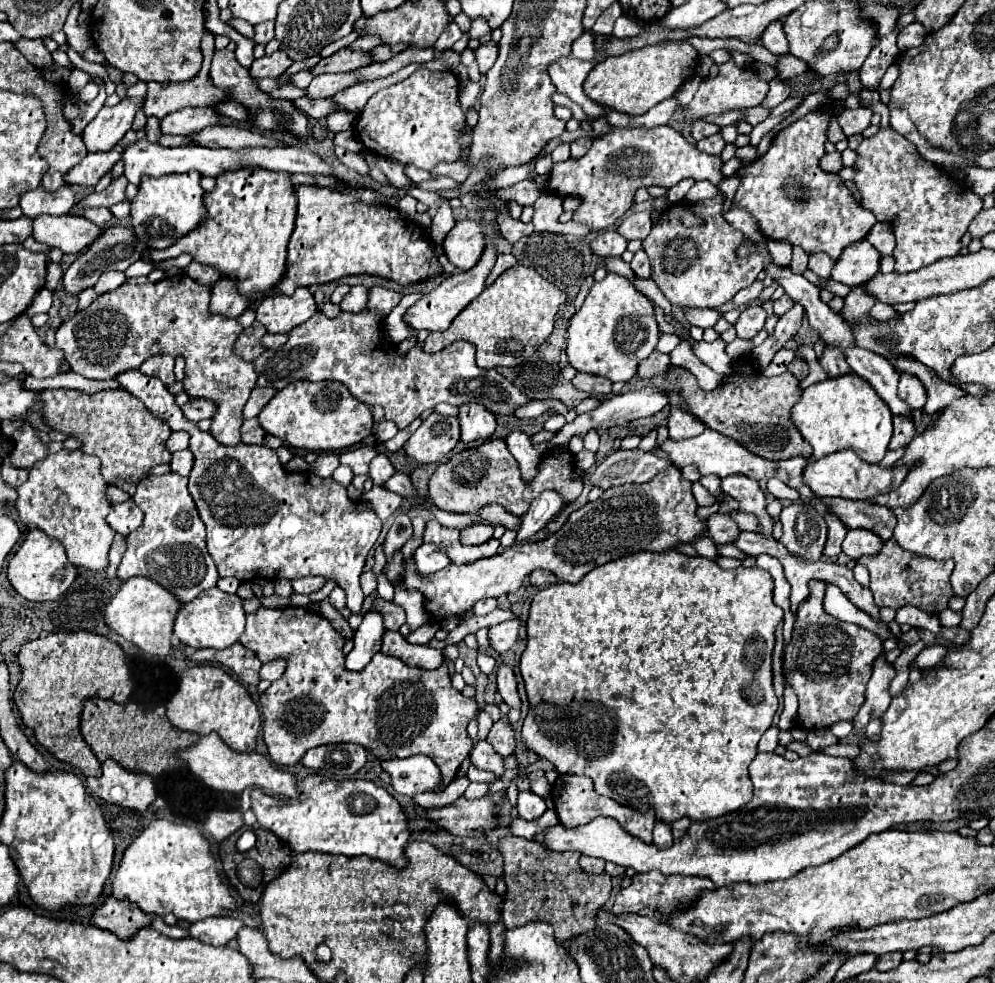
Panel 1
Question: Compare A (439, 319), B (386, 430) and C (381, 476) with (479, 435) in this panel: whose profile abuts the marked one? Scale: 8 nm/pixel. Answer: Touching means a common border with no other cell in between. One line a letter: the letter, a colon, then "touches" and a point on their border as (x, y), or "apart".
A: apart
B: apart
C: apart

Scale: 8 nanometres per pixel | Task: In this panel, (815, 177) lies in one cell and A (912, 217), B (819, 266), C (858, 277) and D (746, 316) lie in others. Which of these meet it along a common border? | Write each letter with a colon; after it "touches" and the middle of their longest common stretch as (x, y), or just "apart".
A: touches (869, 210)
B: touches (823, 252)
C: touches (850, 245)
D: apart

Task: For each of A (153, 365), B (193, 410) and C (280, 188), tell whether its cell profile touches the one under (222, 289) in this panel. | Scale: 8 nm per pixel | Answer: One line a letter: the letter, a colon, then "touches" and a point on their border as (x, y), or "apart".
A: apart
B: apart
C: touches (237, 287)

